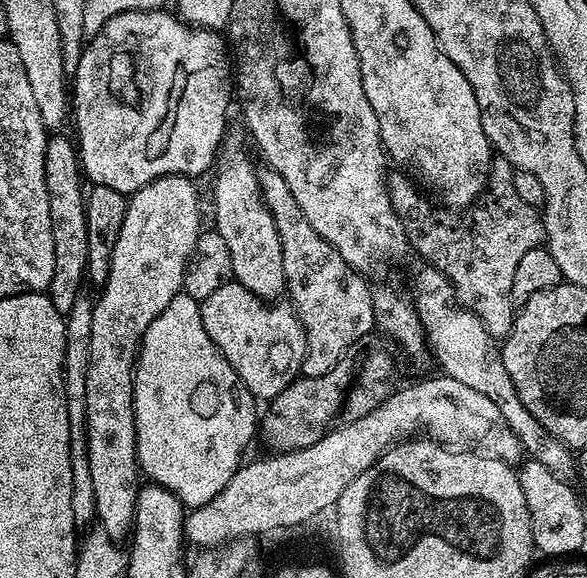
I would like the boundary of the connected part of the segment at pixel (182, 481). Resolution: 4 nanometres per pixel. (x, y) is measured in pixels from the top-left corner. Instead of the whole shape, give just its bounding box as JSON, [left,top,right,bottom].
[134,293,260,508]

